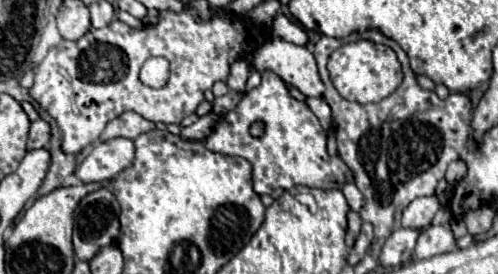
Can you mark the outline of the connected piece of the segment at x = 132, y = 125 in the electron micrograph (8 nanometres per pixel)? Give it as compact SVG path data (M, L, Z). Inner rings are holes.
M124 112L104 128L104 132L100 134L100 142L110 140L110 138L120 138L120 136L136 140L140 134L150 132L150 130L154 130L154 124L150 120L134 112Z

